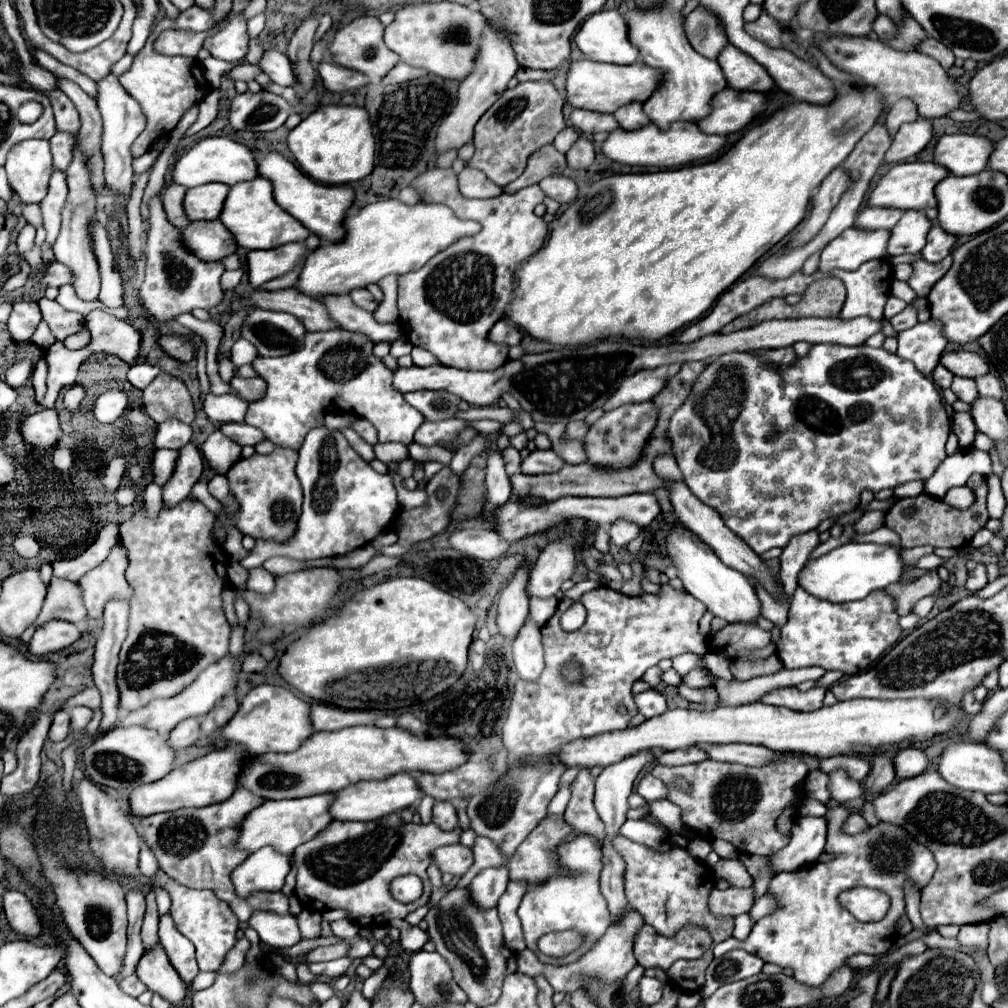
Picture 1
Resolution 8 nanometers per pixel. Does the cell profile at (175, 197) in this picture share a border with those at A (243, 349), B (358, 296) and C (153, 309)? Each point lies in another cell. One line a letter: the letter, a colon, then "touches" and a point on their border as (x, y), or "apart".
A: apart
B: apart
C: touches (166, 214)

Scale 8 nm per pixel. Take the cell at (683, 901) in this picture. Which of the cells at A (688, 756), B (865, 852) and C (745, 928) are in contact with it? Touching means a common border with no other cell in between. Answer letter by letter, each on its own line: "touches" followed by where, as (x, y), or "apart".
A: apart
B: touches (723, 940)
C: touches (733, 926)

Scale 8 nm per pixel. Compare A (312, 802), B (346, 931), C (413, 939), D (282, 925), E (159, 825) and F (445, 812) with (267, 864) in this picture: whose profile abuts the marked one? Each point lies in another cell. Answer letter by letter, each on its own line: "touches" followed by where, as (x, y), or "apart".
A: touches (272, 848)
B: apart
C: apart
D: apart
E: touches (253, 892)
F: apart

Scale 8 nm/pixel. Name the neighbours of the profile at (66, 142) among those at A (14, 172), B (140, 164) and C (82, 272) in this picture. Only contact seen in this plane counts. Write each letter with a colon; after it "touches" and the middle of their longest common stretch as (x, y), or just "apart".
A: touches (51, 153)
B: apart
C: touches (71, 158)

